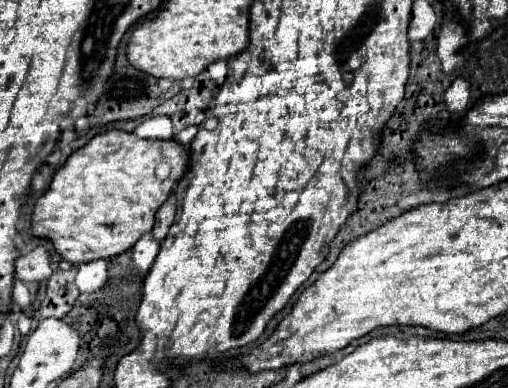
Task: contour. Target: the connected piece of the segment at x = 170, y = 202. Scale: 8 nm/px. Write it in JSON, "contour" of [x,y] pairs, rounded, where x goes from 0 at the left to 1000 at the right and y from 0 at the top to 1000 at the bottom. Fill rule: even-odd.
{"contour":[[[337,495],[337,505],[329,510],[329,521],[309,541],[309,557],[305,557],[301,603],[305,603],[305,613],[313,624],[329,608],[329,593],[341,577],[341,562],[344,562],[344,541],[348,541],[348,515],[344,515],[344,500]]]}

